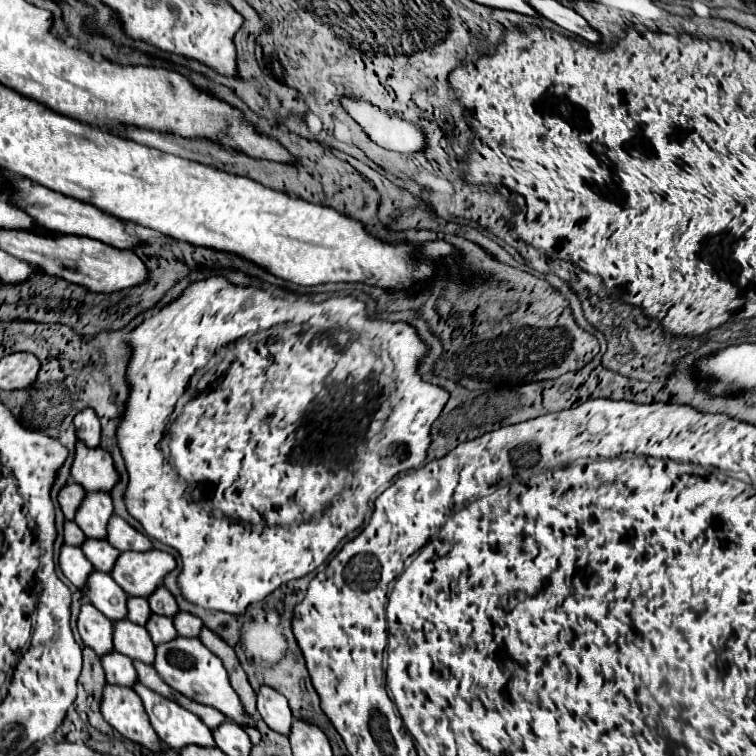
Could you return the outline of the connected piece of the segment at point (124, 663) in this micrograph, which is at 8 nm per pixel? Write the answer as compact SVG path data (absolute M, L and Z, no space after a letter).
M112 652L102 656L102 666L106 670L106 680L116 686L126 686L132 688L138 682L136 668L132 666L132 660L126 658L124 654Z

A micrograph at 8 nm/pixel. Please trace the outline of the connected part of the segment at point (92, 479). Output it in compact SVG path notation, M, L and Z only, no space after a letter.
M82 442L76 444L76 458L72 464L72 478L86 492L112 492L120 482L110 454L102 448L88 450Z

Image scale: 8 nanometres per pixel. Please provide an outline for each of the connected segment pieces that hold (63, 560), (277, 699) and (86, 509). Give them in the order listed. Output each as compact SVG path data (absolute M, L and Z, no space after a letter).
M62 546L62 552L60 552L60 570L62 574L82 592L86 588L86 582L88 582L88 576L92 574L92 566L90 562L86 560L86 556L82 554L80 548L72 548L72 546Z
M262 686L258 690L258 712L262 716L262 720L278 734L288 736L290 728L292 728L292 712L290 706L286 702L286 698L276 692L270 690L268 686Z
M86 494L74 522L78 522L86 538L104 540L106 526L112 514L114 514L114 506L112 506L110 494Z

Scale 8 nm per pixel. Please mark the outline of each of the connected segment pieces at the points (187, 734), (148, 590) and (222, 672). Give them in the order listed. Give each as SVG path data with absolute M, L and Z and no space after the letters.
M140 682L134 686L134 692L140 696L156 734L176 752L190 744L204 748L216 746L212 732L206 730L206 726L202 726L194 714L182 710L176 702L170 702L168 698L146 690L146 686L140 686Z
M148 550L148 552L122 552L110 576L128 596L142 596L148 598L168 572L176 568L176 560L172 554L162 550Z
M180 636L174 642L166 642L162 646L156 646L154 668L160 674L160 678L172 690L180 692L182 696L188 696L190 700L194 700L198 704L212 706L212 708L220 710L230 722L234 722L238 726L252 726L252 728L256 726L256 722L246 714L246 710L244 710L238 694L230 686L228 672L226 672L224 664L198 638L182 638Z

